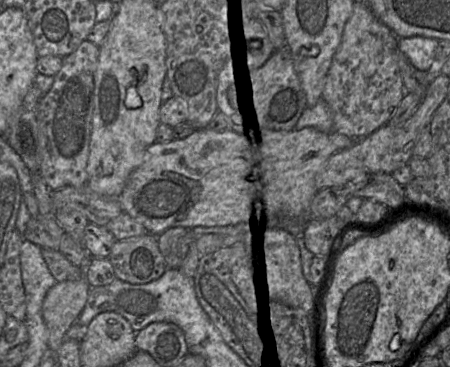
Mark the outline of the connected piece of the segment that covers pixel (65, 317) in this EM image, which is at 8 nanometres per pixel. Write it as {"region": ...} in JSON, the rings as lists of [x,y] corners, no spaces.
{"region":[[[85,277],[74,281],[56,282],[43,301],[42,315],[48,330],[49,350],[57,351],[66,332],[77,321],[89,292]]]}

